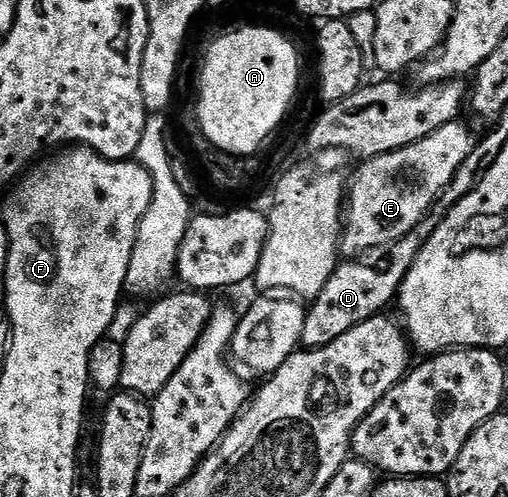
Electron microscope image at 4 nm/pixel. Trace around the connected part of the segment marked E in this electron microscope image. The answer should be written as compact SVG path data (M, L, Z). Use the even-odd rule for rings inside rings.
M457 121L434 129L430 137L414 141L414 145L361 162L356 180L353 183L351 180L346 191L341 252L348 257L360 257L363 251L387 248L410 234L421 221L429 218L431 211L428 210L439 204L444 188L450 185L454 173L458 173L458 165L470 157L477 142L477 136L472 136L464 121Z

